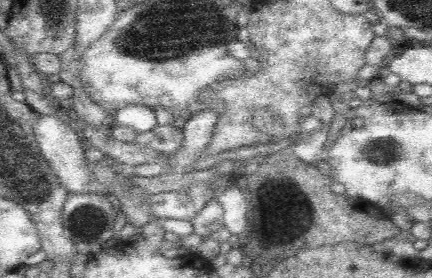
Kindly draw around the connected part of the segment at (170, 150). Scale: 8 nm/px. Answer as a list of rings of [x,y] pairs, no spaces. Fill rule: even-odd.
[[[173,123],[164,126],[157,124],[153,130],[137,133],[134,141],[139,146],[151,148],[161,154],[173,155],[183,146],[184,132]]]

